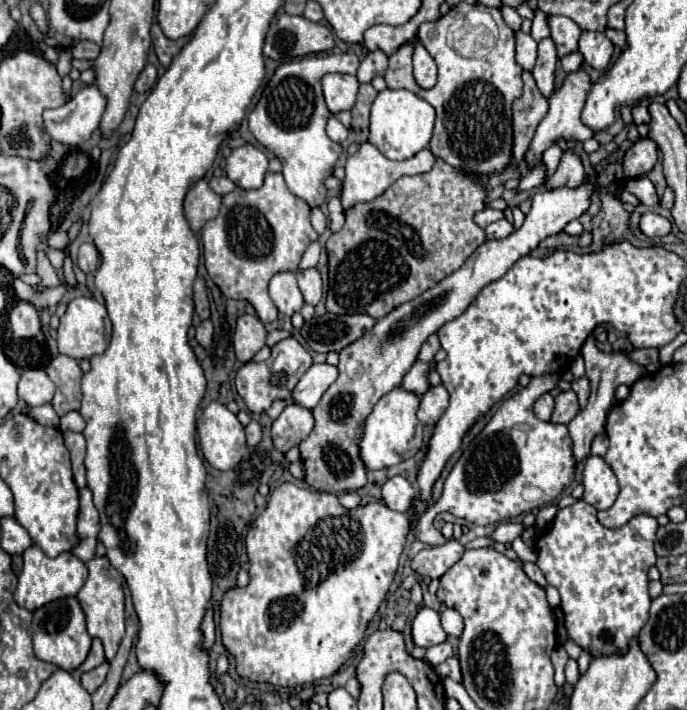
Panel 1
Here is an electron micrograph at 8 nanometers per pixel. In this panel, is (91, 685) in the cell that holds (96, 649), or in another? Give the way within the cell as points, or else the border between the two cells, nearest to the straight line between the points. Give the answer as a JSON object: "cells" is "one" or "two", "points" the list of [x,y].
{"cells":"two","points":[[79,679],[85,672],[90,672],[91,670],[94,670],[95,668],[97,668],[97,666],[100,666],[103,662],[106,661]]}

